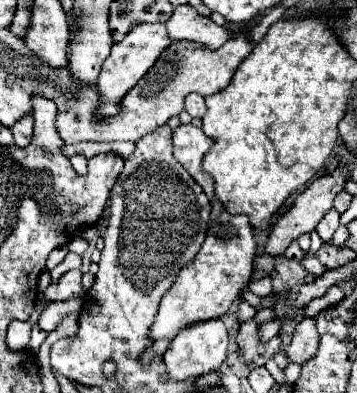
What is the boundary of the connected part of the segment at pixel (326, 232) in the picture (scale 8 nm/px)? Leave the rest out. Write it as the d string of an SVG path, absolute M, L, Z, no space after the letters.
M329 210L325 216L323 216L323 220L317 224L317 234L321 236L321 240L323 242L329 242L331 240L331 236L333 236L333 232L337 230L337 226L339 226L339 214L337 214L337 210Z

